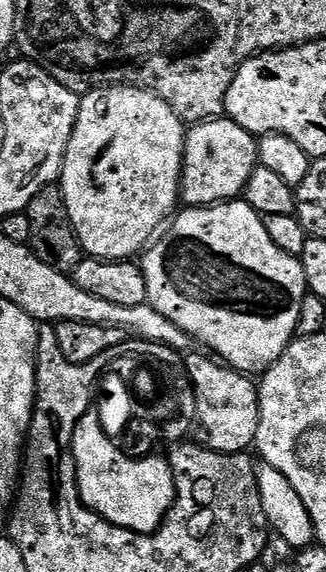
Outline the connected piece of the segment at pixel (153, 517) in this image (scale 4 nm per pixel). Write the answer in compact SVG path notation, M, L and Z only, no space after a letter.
M91 409L80 417L74 430L74 439L70 443L70 454L74 471L78 474L77 498L87 509L94 511L101 519L108 520L112 525L123 527L129 531L137 531L139 535L148 535L157 531L162 520L174 504L174 471L165 458L150 459L150 463L130 463L130 459L122 459L114 447L110 447L106 428L99 412Z

